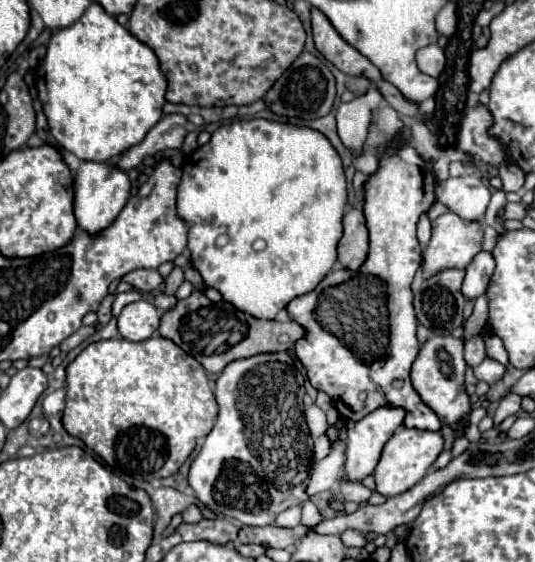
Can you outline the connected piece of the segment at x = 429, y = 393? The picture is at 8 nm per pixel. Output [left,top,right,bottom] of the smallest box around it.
[411,336,471,456]

